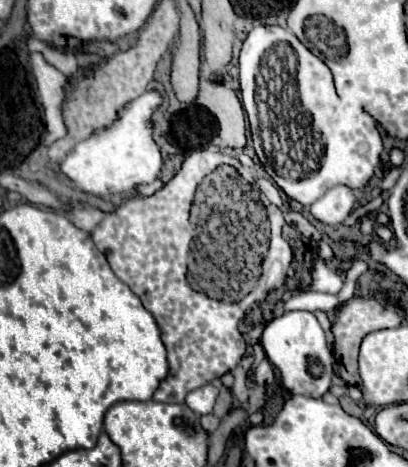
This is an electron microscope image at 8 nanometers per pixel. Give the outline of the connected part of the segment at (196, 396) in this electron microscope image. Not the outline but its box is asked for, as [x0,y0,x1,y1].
[185,384,219,414]

